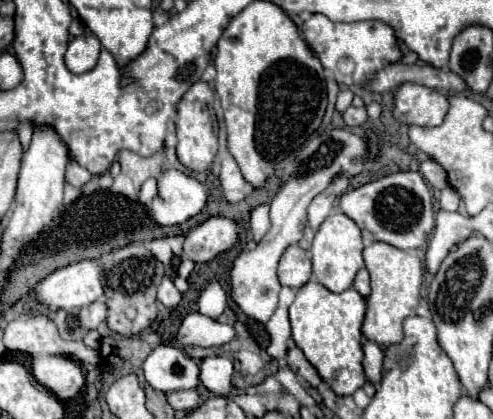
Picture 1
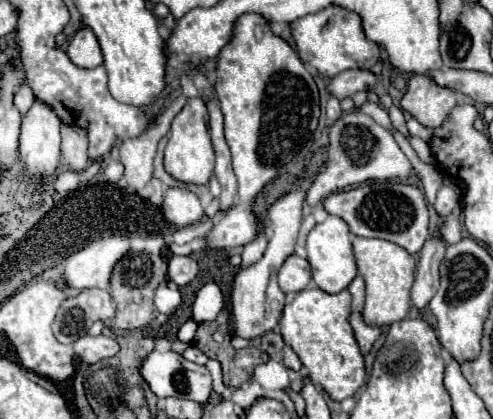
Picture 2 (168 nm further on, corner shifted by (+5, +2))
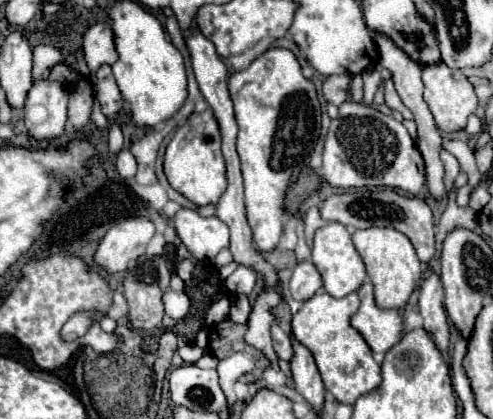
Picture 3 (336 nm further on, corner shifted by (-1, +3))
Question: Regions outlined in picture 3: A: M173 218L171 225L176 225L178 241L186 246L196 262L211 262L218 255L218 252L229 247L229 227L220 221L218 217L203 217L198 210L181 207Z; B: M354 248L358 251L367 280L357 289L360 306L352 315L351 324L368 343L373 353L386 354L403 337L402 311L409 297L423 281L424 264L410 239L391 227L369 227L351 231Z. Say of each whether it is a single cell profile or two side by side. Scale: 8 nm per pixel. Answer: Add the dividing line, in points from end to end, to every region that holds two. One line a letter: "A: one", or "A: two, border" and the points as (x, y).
A: one
B: two, border (367, 280), (371, 283), (373, 298), (378, 307), (384, 309), (395, 308), (401, 311)

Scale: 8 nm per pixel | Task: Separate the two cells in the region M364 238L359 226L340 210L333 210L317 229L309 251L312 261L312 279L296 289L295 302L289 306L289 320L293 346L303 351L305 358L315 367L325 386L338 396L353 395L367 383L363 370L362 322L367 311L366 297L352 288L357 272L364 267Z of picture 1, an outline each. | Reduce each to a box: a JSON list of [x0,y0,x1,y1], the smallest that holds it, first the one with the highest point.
[[309,210,364,292],[288,279,367,396]]

